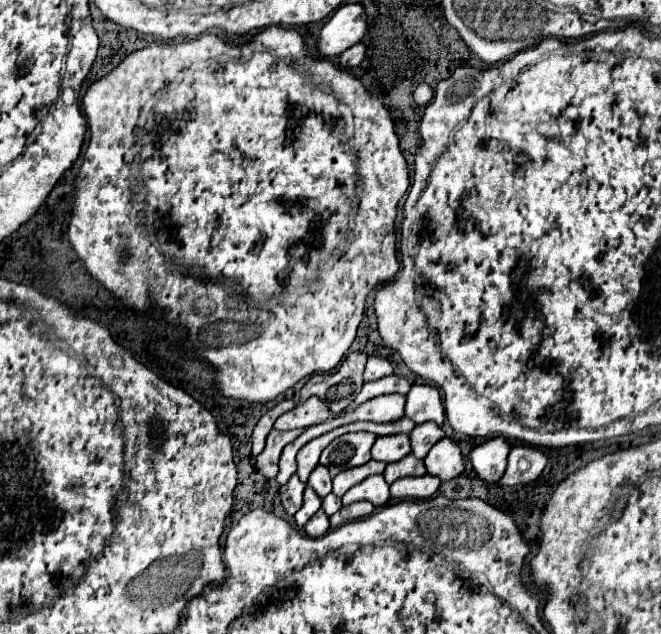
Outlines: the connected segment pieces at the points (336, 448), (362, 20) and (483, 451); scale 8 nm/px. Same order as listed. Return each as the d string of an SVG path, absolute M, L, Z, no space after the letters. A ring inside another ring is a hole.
M371 432L343 434L321 452L321 464L327 466L331 476L337 476L347 468L361 466L371 460L371 446L375 438L377 436Z
M349 2L337 8L329 22L321 28L317 50L323 58L335 58L349 46L361 42L367 32L367 14L359 2Z
M491 438L469 452L469 462L481 480L499 482L507 466L509 450L511 444L505 438Z

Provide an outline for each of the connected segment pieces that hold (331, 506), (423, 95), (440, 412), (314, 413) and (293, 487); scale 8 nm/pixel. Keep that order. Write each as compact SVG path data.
M329 494L329 496L323 498L323 506L321 506L321 508L325 510L327 516L333 516L335 512L341 510L341 506L343 506L343 504L341 504L341 498L337 498L335 494Z
M419 84L419 86L415 88L415 92L413 92L415 104L419 104L419 106L425 106L425 104L431 100L431 96L433 96L433 90L431 90L431 86L427 86L427 84Z
M429 384L411 386L411 390L407 394L407 402L405 402L405 416L409 416L415 424L433 420L439 426L443 426L445 410L443 410L439 390Z
M307 398L305 402L299 402L295 410L289 410L287 414L281 414L275 420L277 430L293 430L293 428L307 428L313 424L323 422L329 416L327 406L319 398Z
M293 474L291 480L279 490L279 492L281 492L283 508L287 510L287 514L293 516L293 514L301 508L301 502L303 502L303 490L305 490L305 484L299 480L297 474Z

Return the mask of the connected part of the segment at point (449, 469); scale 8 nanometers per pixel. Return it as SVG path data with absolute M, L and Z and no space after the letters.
M441 438L427 454L427 458L423 460L425 468L431 476L437 476L439 480L453 480L455 476L459 476L465 470L465 462L461 456L461 450L457 446L457 442L453 442L451 438Z

